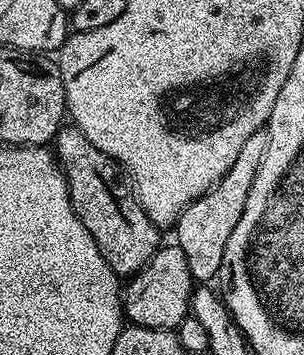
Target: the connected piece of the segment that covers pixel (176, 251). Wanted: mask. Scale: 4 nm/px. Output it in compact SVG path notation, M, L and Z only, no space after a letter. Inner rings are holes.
M177 245L159 246L155 255L150 258L148 265L140 269L135 275L129 276L126 287L126 296L121 296L120 307L126 310L126 315L135 327L147 327L148 329L160 329L161 331L174 331L184 321L184 317L190 314L190 299L194 295L195 282L192 273L188 269L188 259L184 257L184 249Z

